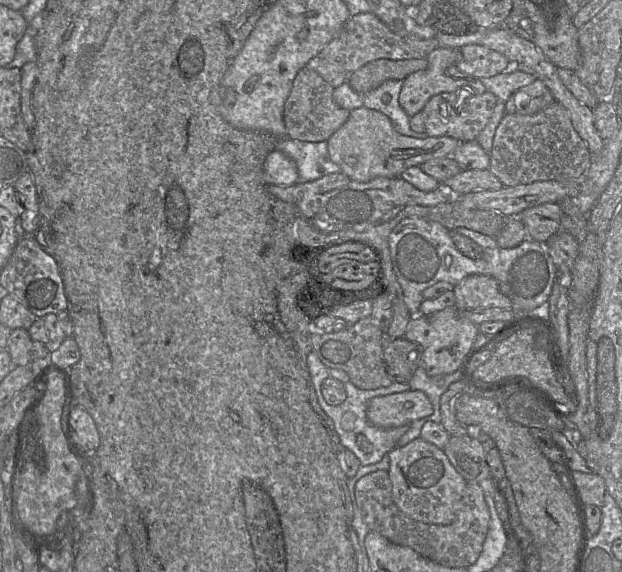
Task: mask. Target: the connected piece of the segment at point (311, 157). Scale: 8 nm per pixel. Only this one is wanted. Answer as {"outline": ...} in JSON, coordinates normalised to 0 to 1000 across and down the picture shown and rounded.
{"outline":[[[447,241],[444,260],[471,278],[479,295],[479,320],[510,315],[527,304],[548,301],[527,266],[526,247],[495,248]]]}

